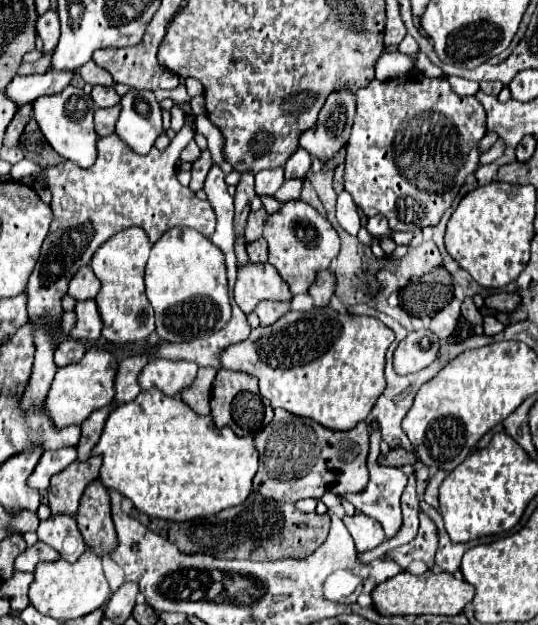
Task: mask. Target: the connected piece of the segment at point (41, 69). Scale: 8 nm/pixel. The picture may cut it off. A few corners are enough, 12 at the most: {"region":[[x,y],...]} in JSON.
{"region":[[52,52],[34,64],[22,62],[18,74],[44,74],[52,66]]}

